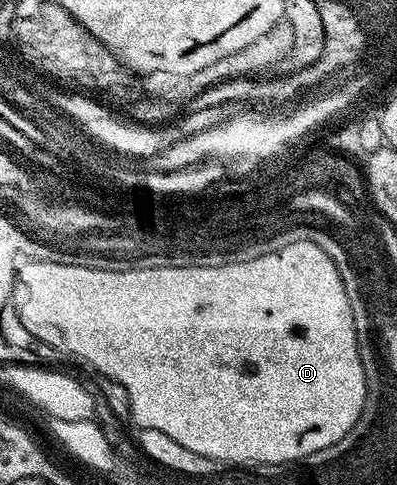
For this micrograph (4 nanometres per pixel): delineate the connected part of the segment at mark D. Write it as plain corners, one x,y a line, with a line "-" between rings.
289,240
281,250
259,256
245,263
223,264
222,267
145,267
138,270
113,271
106,268
67,265
46,270
22,271
19,291
20,318
38,330
45,338
60,338
77,354
85,354
97,362
101,370
109,370
113,378
121,378
121,387
133,398
137,426
153,426
171,436
171,440
199,452
199,456
213,458
218,464
279,464
298,462
320,449
330,448
359,420
365,407
365,374
360,362
355,320
343,280
325,246
316,241
295,243

